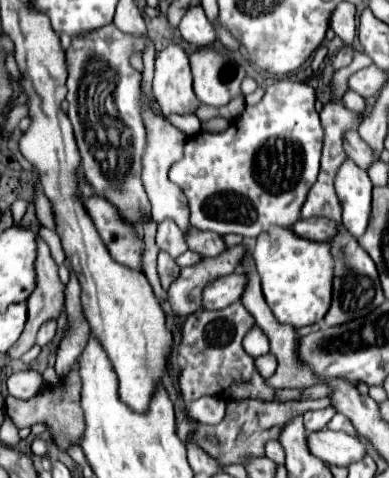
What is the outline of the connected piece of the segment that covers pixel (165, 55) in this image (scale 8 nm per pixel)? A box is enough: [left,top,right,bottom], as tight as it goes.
[153,44,199,116]

